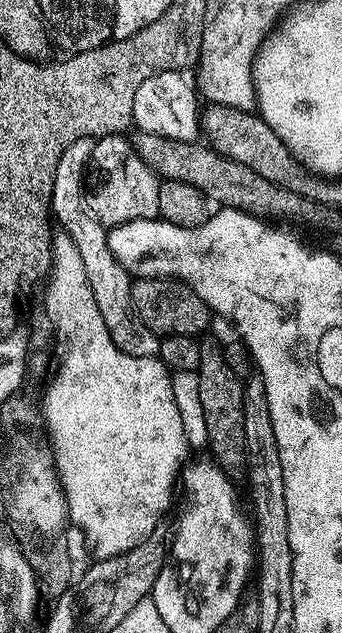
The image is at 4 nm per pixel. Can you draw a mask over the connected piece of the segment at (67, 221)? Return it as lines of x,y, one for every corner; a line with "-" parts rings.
88,137
73,141
73,145
61,153
61,161
57,161
57,173
53,177
51,209
54,218
64,223
60,224
73,237
81,253
85,277
89,277
89,285
93,289
93,301
97,301
97,309
101,309
101,317
105,321
105,329
109,329
109,337
113,337
113,345
133,357
158,356
160,336
151,332
135,311
131,296
132,276
115,260
107,244
107,231
85,206
85,172
94,148
95,139

